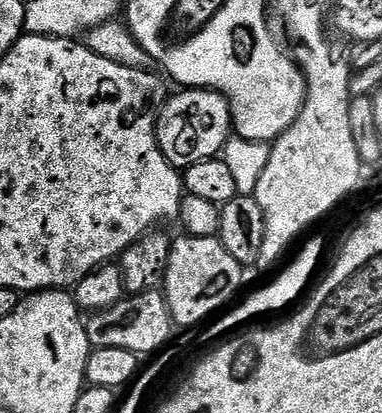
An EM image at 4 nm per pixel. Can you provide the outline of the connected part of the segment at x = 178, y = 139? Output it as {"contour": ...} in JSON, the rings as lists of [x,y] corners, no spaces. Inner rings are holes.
{"contour":[[[187,88],[179,93],[183,94],[172,93],[163,103],[163,108],[159,112],[157,140],[161,152],[169,160],[169,164],[176,168],[186,168],[192,166],[194,162],[200,162],[206,158],[220,157],[223,153],[223,147],[233,134],[233,115],[230,102],[215,90]]]}

